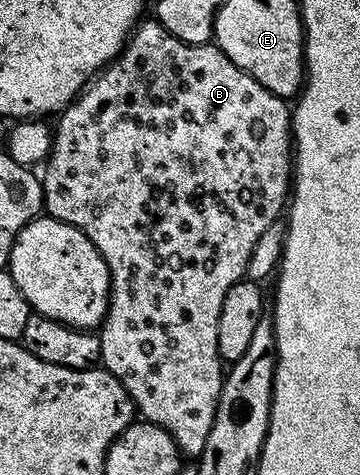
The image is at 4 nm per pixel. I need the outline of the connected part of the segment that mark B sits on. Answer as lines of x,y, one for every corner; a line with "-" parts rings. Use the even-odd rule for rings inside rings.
155,17
141,18
136,24
131,35
128,36
128,42
124,44
124,48
120,50
119,55
104,68
103,71
92,76
88,81
87,87
59,112
58,118
54,123
54,132
52,134
52,150
49,151
46,160
46,166
42,171
42,182
44,185
44,206
43,210
47,212
51,218
74,225
94,244
98,249
98,253
106,261
108,266
108,276
110,277
110,294
108,297
108,311
104,315
104,321
98,328
100,336
100,363
103,370
110,372
114,377
118,377
118,381
126,389
126,393
132,399
133,408
137,412
140,411
145,420
150,423
156,423
162,429
166,429
170,433
170,437
176,442
180,449
181,456
199,457
202,449
206,449
206,437
210,437
210,429
214,425
214,417
218,409
218,401
220,400
220,390
224,384
225,372
222,370
222,360
218,353
218,313
222,313
222,301
226,298
226,293
230,293
230,285
234,285
240,279
245,278
248,262
250,261
250,253
254,253
254,244
258,241
258,237
262,237
262,232
271,225
274,220
281,218
282,212
285,210
286,204
290,199
290,184
294,179
294,140
292,138
292,111
290,110
283,98
275,95
270,89
266,89
258,81
254,81
254,77
250,77
250,73
246,73
238,65
234,65
234,61
230,61
230,57
226,57
226,53
222,53
219,47
211,42
206,43
183,43
178,41
178,37
174,37
163,27

